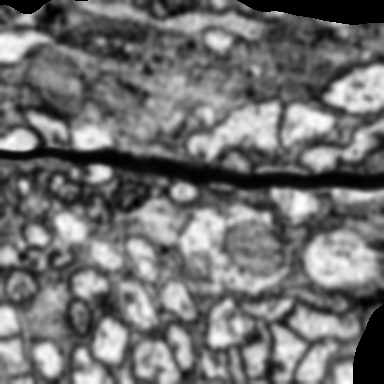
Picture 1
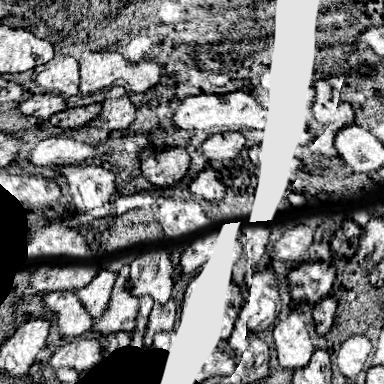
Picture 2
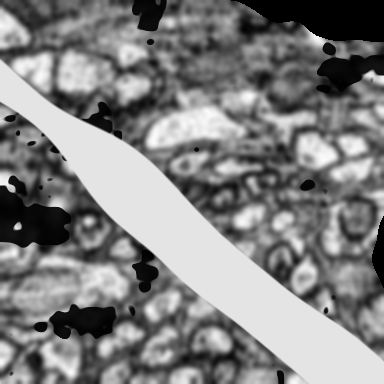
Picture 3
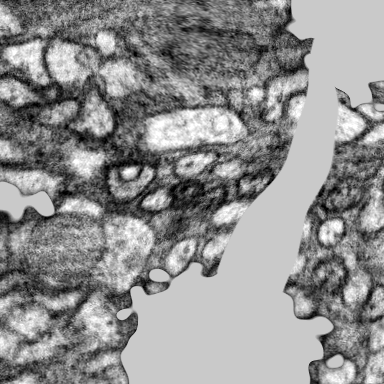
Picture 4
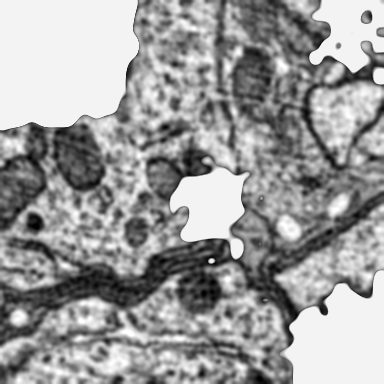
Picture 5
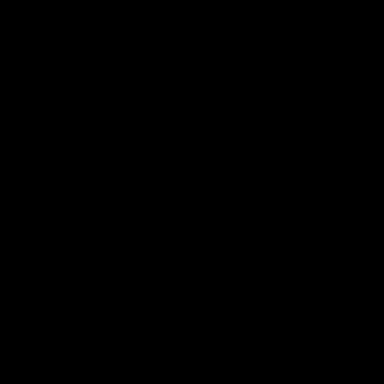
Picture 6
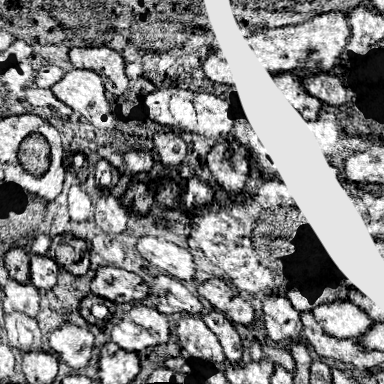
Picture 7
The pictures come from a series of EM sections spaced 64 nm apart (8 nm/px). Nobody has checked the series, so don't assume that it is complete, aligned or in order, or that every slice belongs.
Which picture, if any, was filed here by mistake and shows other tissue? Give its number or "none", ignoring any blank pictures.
5

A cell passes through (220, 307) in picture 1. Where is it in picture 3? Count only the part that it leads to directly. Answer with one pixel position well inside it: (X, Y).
(62, 353)

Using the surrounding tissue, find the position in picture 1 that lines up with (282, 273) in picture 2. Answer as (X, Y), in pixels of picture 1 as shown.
(118, 284)

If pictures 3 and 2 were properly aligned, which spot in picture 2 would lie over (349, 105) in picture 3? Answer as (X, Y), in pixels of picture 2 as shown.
(381, 86)

